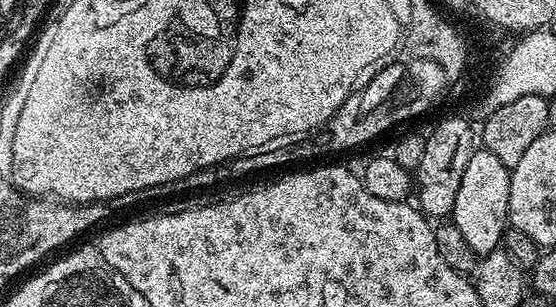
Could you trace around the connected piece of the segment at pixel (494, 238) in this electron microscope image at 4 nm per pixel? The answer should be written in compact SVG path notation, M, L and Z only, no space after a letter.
M476 148L474 155L465 167L465 175L461 175L461 187L457 191L457 200L453 203L450 224L461 231L465 243L476 255L482 255L500 248L503 234L509 228L507 212L509 211L509 183L511 170L497 155L487 149Z

